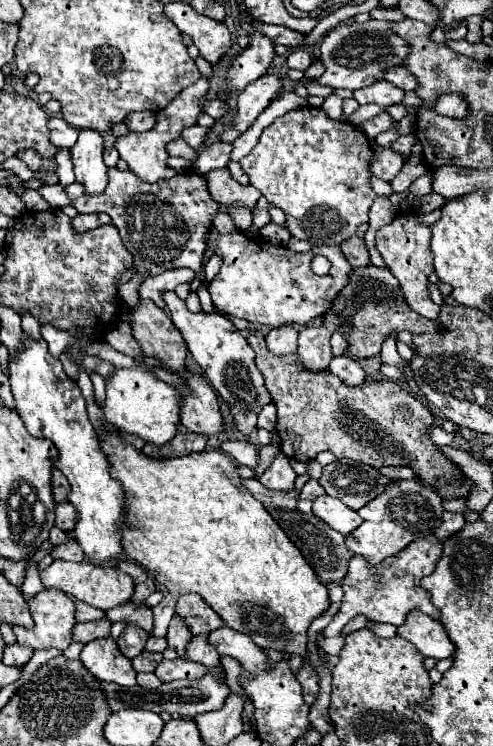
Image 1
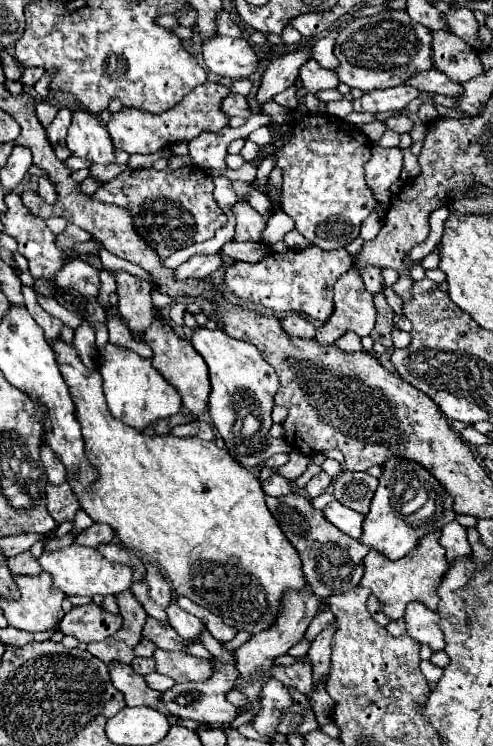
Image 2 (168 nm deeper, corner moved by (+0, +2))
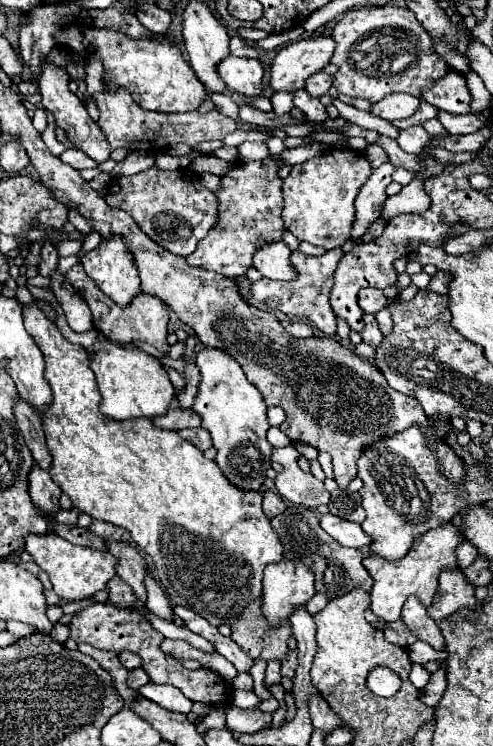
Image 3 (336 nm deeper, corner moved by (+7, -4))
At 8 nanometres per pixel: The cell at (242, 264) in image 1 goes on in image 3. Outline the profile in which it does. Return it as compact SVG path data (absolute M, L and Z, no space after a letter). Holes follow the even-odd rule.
M331 249L331 251L323 253L321 257L309 257L299 251L293 251L291 265L293 265L297 277L291 281L273 281L273 279L263 277L263 279L251 283L251 297L267 311L281 311L283 315L295 315L295 317L315 325L325 335L335 335L337 325L335 325L335 315L329 305L329 291L333 287L333 273L335 273L335 267L341 257L343 257L341 249Z

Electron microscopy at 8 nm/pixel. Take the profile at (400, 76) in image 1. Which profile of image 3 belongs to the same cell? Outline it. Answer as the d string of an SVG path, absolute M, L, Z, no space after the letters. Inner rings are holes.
M449 71L445 77L437 79L431 87L421 91L421 99L453 115L469 113L469 103L471 103L465 75L457 71Z

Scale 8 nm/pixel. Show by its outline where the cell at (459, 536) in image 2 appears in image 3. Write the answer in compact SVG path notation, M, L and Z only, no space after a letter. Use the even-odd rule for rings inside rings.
M461 567L445 569L439 575L439 593L427 611L435 621L439 621L455 613L459 607L477 607L477 599L473 591L475 589L467 581Z

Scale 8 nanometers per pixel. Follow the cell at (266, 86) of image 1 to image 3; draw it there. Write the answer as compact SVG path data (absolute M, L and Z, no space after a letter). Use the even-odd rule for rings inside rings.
M311 37L295 41L283 47L271 65L271 91L297 91L303 89L305 79L309 75L321 71L331 55L333 55L333 39L331 37Z

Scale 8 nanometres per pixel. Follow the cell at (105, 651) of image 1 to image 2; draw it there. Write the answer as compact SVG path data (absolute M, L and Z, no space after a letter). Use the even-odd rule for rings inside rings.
M112 663L110 665L110 677L112 677L112 685L124 693L126 705L130 705L130 707L152 707L152 709L160 711L162 715L166 715L170 725L176 725L180 721L180 717L172 715L166 709L166 705L160 701L162 693L148 689L144 677L134 673L134 669L130 665L120 665L120 663L114 665Z

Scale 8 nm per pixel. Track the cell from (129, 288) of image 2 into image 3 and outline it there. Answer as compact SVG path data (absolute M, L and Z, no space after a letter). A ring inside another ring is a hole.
M117 237L89 251L81 259L81 265L97 287L119 307L127 307L141 293L137 267L133 267L131 255Z

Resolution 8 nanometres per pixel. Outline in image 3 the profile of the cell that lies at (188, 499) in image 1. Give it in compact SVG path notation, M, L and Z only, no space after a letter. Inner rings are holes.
M25 305L23 311L23 319L25 319L25 329L29 331L29 335L35 339L35 343L39 345L39 349L45 355L45 379L51 385L53 393L53 403L49 405L49 409L41 415L43 421L43 431L47 437L47 447L53 455L53 467L51 467L51 477L53 481L61 487L61 491L73 501L73 507L77 507L81 513L91 515L93 519L99 521L107 521L111 525L123 527L129 535L131 541L147 555L147 559L151 559L155 563L155 571L157 577L165 589L165 593L169 595L173 605L183 605L195 613L199 613L201 617L205 617L211 625L219 627L219 625L233 625L235 619L239 619L241 611L255 599L261 597L261 581L263 581L263 569L269 563L279 563L283 559L283 547L281 541L277 539L277 535L271 531L269 519L265 519L265 513L261 509L261 493L259 491L243 491L237 485L229 483L229 479L223 475L223 471L217 467L215 461L205 459L205 455L189 445L185 439L181 439L175 431L167 431L167 429L157 429L153 427L153 423L149 419L129 419L129 423L117 423L113 419L107 419L101 411L99 411L99 401L101 395L97 391L97 383L95 383L95 375L89 369L89 357L87 351L81 345L73 345L69 343L57 329L57 325L53 325L41 309L37 309L35 305Z

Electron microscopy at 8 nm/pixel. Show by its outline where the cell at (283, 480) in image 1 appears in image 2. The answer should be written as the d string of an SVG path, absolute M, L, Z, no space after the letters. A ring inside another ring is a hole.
M274 473L272 477L268 477L264 483L262 483L262 489L266 495L270 497L282 497L282 495L288 495L292 491L290 483L280 475L280 473Z

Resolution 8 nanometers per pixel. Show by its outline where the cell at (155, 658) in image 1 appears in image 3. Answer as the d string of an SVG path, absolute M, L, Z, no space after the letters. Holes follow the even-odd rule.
M139 667L139 669L133 669L131 671L131 675L129 675L129 679L127 679L127 685L131 687L131 689L139 689L139 687L143 687L145 683L149 683L149 675Z

